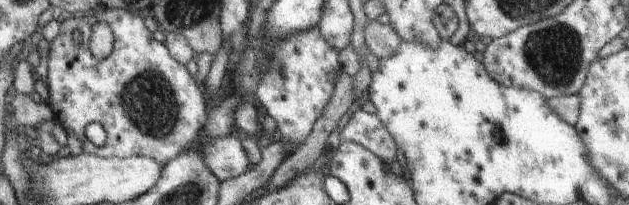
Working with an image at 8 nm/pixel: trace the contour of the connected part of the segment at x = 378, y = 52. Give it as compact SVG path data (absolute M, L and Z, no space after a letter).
M368 19L364 32L366 45L379 60L394 56L401 49L402 39L389 24L384 25L377 20Z

